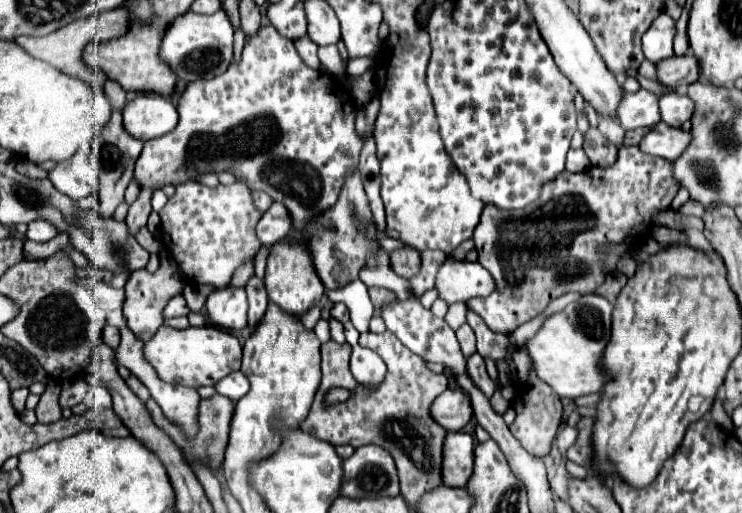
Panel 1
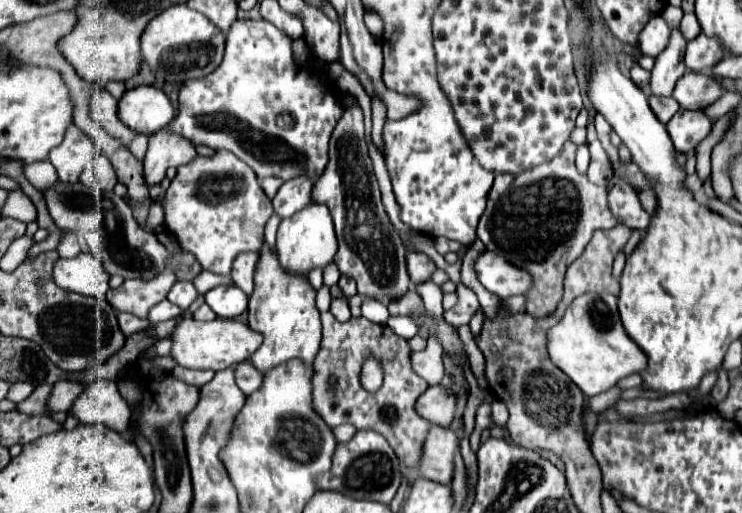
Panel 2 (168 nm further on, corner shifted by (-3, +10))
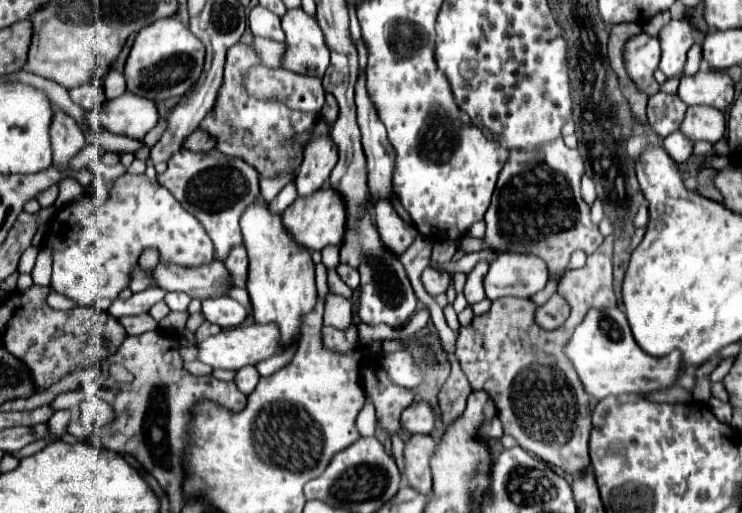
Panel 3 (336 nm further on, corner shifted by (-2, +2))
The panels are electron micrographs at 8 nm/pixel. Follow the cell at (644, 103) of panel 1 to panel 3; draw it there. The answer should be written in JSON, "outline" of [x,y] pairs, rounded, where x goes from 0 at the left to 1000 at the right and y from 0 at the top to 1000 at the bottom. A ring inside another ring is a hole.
{"outline":[[[906,39],[889,58],[887,78],[889,78],[889,94],[892,94],[889,136],[900,152],[919,144],[922,121],[925,121],[925,101],[935,86],[933,51],[925,39]]]}

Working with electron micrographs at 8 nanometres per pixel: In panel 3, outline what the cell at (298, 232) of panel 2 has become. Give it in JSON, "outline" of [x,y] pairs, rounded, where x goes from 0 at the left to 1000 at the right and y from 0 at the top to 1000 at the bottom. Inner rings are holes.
{"outline":[[[431,366],[423,378],[415,378],[410,386],[399,386],[380,417],[385,448],[412,480],[415,487],[434,487],[442,476],[456,476],[464,464],[464,444],[466,444],[466,398],[456,374],[447,366]]]}

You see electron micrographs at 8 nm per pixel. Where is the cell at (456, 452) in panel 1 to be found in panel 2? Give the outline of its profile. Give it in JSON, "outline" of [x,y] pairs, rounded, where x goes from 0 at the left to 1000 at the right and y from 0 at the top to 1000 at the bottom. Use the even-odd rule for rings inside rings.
{"outline":[[[584,830],[581,850],[575,850],[575,869],[570,877],[567,928],[592,943],[608,943],[613,924],[613,881],[619,877],[619,846],[608,834]]]}

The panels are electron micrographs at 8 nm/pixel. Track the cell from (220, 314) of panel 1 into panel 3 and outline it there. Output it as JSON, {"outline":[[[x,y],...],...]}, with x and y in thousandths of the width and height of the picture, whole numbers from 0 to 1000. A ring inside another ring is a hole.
{"outline":[[[299,577],[299,581],[280,581],[272,589],[272,608],[278,616],[280,628],[294,632],[296,639],[315,639],[323,635],[329,628],[329,620],[334,616],[332,600],[326,593],[321,593],[315,581],[310,577]]]}

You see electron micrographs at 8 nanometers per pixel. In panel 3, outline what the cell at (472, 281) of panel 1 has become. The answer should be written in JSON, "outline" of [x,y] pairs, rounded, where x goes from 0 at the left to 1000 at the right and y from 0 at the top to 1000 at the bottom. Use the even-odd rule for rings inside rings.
{"outline":[[[674,495],[660,515],[652,565],[660,585],[677,577],[714,581],[736,558],[739,538],[739,519],[730,503],[717,495]]]}

